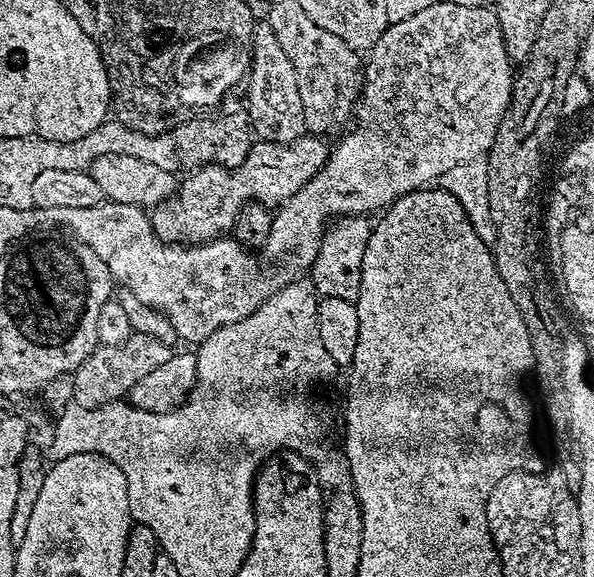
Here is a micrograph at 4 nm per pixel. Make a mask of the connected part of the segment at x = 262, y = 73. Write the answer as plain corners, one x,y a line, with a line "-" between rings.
265,19
258,20
253,27
253,63
247,74
248,85
247,112
252,132
260,140
291,143
306,136
303,99
299,99
299,79
295,79
295,67
291,67
291,59
287,59
287,51
283,51
279,35
271,31

